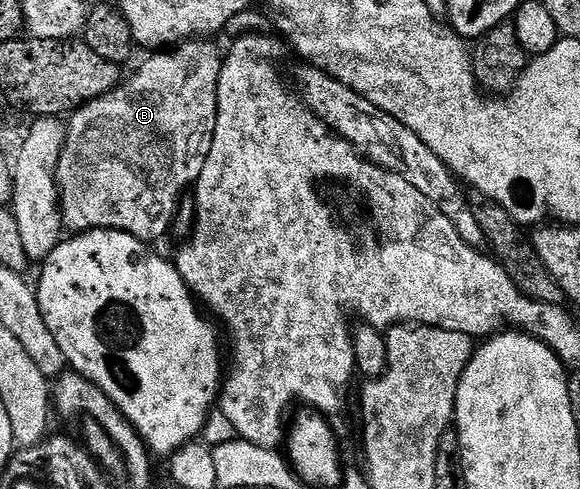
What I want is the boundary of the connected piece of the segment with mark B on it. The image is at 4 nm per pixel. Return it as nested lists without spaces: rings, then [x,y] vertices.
[[[186,41],[164,53],[153,53],[149,60],[130,77],[126,83],[118,85],[114,91],[106,90],[98,99],[87,106],[74,111],[67,123],[65,144],[57,166],[57,198],[61,222],[70,232],[84,233],[87,231],[122,231],[142,241],[161,239],[174,226],[179,204],[185,190],[196,184],[197,178],[203,173],[203,165],[207,161],[207,153],[213,144],[215,121],[217,120],[217,82],[223,62],[222,52],[217,52],[209,41]]]

